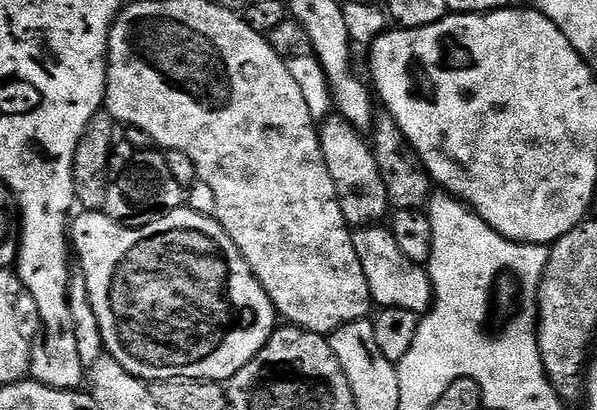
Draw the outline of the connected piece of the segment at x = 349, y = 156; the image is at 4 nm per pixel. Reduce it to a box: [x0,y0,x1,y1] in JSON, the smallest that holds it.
[318,116,389,228]

